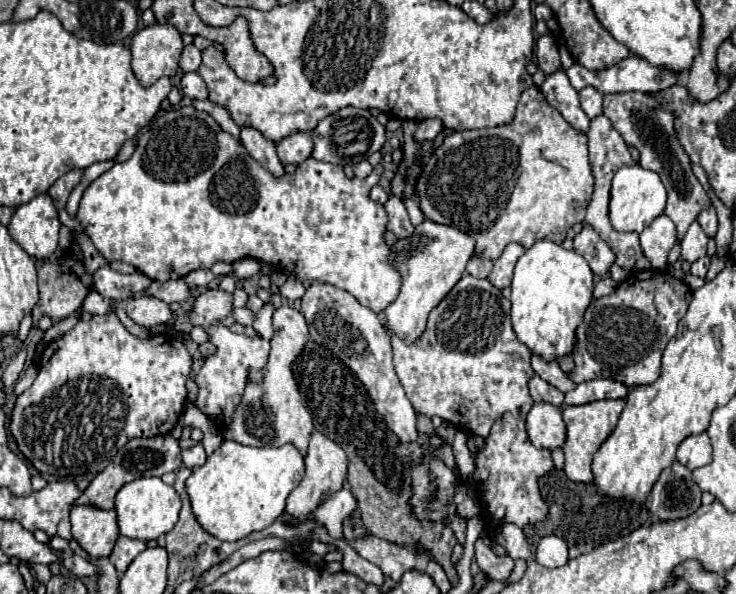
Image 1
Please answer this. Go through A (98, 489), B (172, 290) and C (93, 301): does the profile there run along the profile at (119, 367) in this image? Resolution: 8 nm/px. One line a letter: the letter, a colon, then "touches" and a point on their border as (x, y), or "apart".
A: touches (124, 445)
B: apart
C: touches (104, 313)

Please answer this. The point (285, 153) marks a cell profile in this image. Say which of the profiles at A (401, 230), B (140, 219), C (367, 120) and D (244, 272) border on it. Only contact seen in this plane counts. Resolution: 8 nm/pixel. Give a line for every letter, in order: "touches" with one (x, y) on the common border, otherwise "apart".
A: apart
B: touches (303, 160)
C: touches (313, 143)
D: apart

